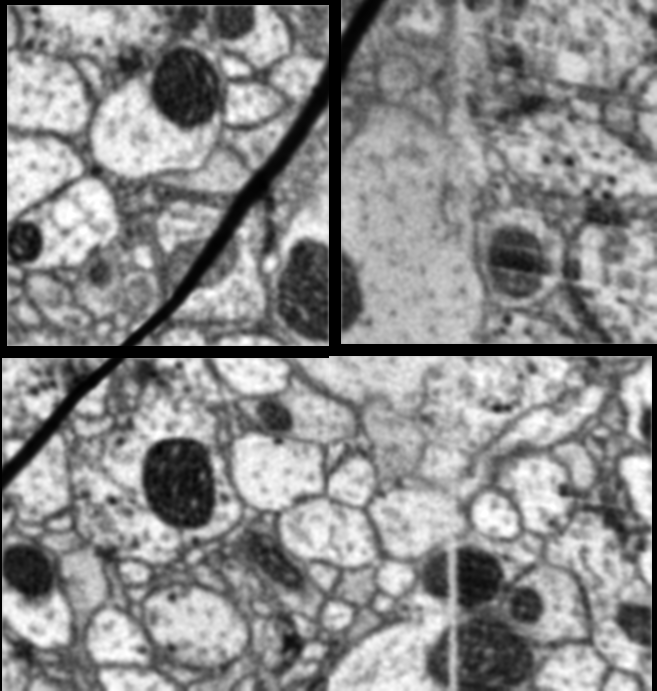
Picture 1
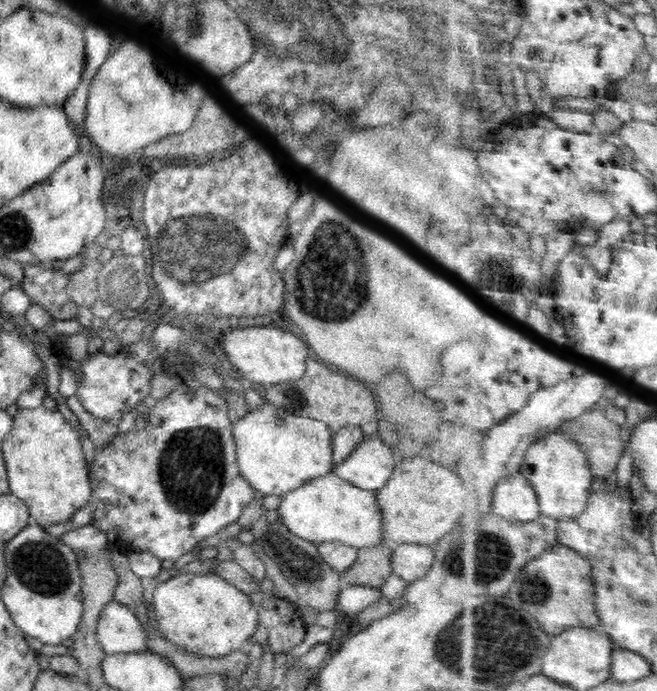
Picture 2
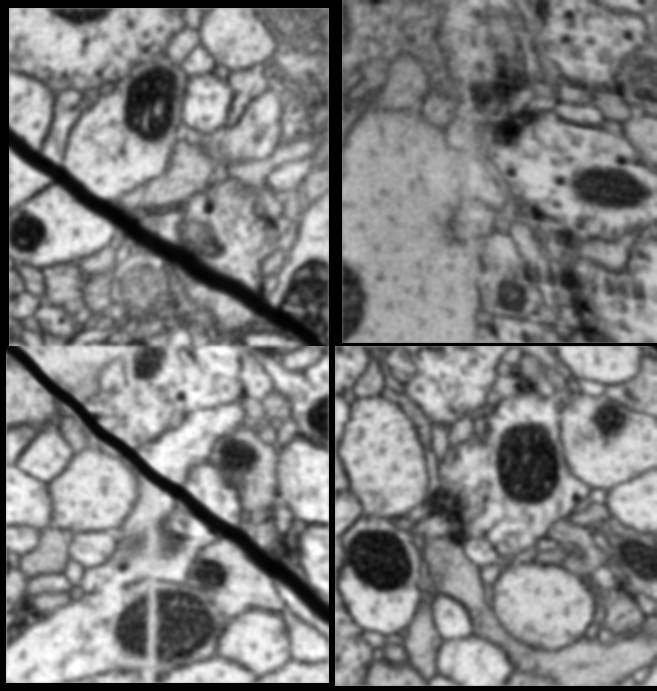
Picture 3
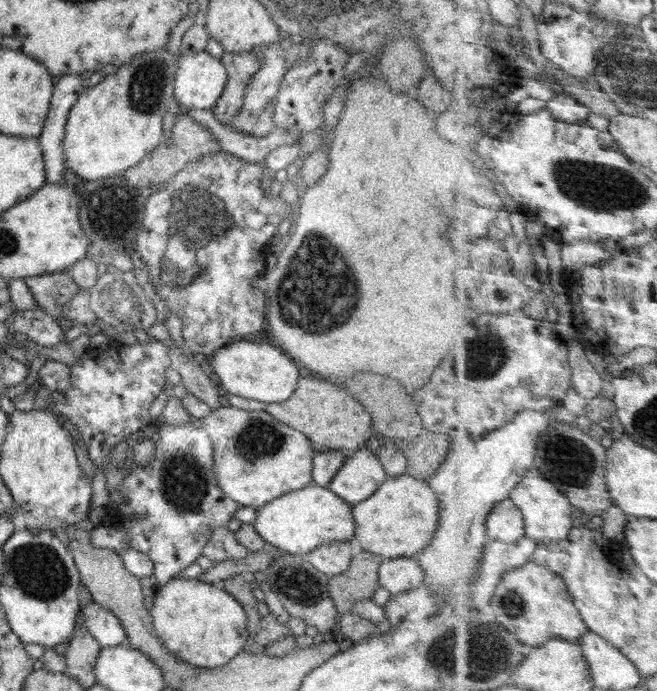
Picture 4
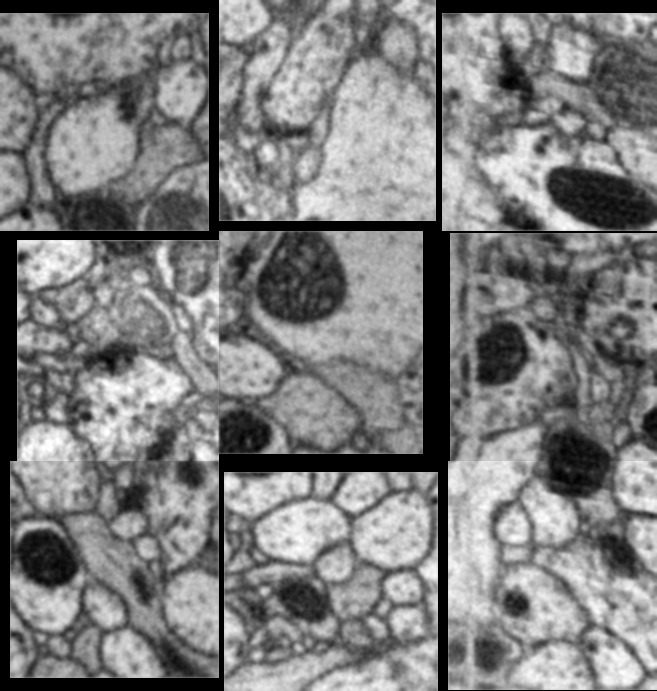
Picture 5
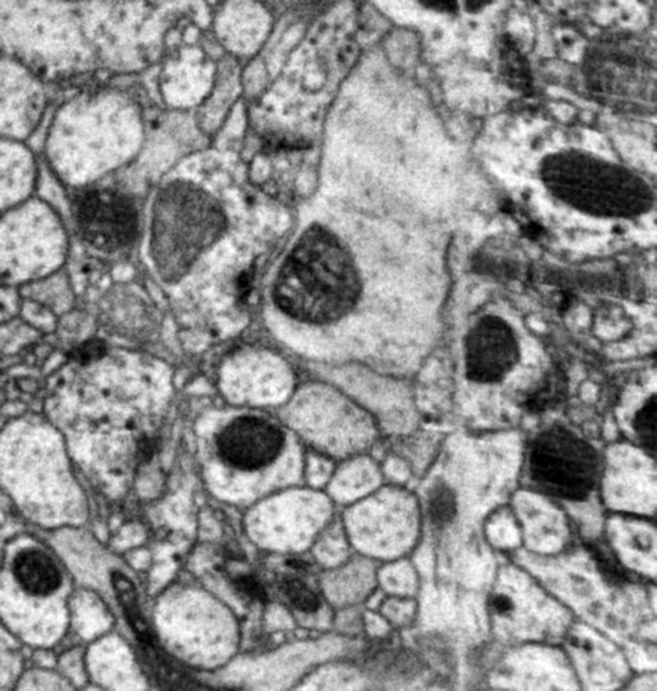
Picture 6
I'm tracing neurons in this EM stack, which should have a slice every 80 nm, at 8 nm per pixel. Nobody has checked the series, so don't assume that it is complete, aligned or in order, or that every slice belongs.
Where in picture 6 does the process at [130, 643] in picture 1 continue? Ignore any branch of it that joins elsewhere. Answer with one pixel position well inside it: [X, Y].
[90, 618]

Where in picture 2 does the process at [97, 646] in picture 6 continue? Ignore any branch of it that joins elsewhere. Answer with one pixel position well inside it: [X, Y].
[142, 675]

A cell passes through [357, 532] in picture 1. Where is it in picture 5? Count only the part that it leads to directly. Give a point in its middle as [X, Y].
[296, 532]

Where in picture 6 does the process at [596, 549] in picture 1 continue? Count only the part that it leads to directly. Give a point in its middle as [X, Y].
[625, 612]

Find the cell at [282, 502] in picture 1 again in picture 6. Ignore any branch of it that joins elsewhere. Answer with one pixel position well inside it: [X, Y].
[257, 455]

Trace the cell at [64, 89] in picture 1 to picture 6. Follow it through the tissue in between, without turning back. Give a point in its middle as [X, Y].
[0, 97]

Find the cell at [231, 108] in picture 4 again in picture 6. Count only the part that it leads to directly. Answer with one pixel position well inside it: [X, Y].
[212, 116]

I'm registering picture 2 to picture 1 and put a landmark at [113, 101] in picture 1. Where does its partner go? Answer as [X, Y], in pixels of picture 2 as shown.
[116, 59]

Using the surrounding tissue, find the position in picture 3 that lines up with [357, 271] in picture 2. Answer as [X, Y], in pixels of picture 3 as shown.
[349, 298]

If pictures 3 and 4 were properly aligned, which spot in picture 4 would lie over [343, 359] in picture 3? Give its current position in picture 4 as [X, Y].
[3, 372]

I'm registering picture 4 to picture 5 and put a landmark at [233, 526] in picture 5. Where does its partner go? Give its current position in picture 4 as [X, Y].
[229, 515]

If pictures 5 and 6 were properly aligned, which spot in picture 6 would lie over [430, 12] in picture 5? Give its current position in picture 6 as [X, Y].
[432, 22]

